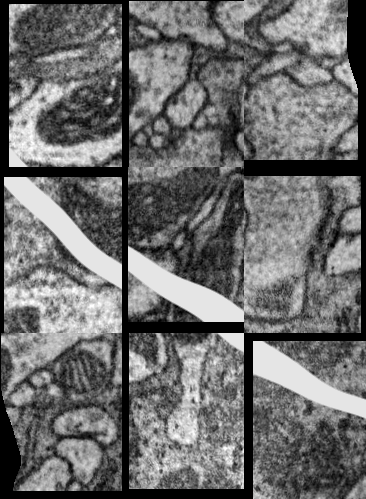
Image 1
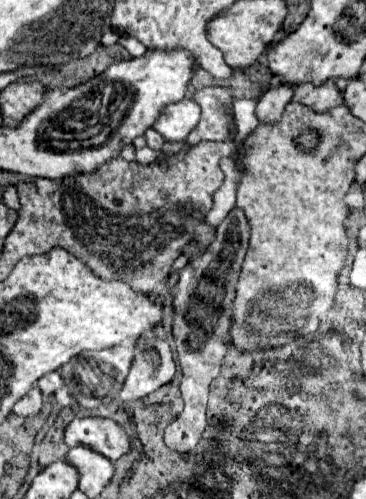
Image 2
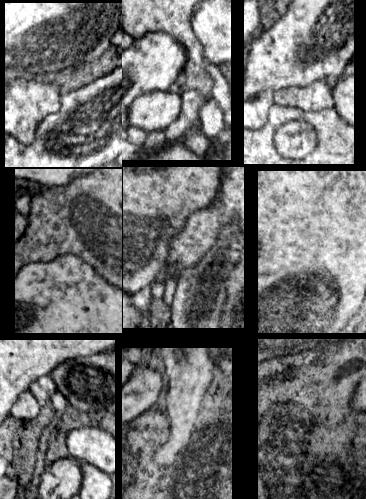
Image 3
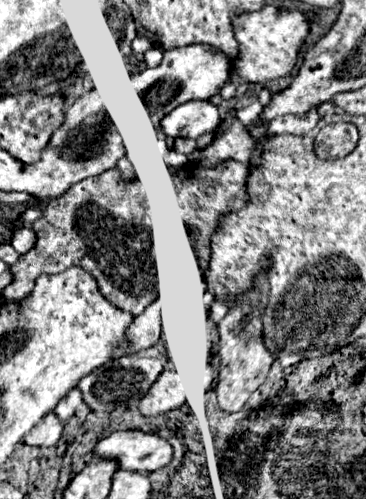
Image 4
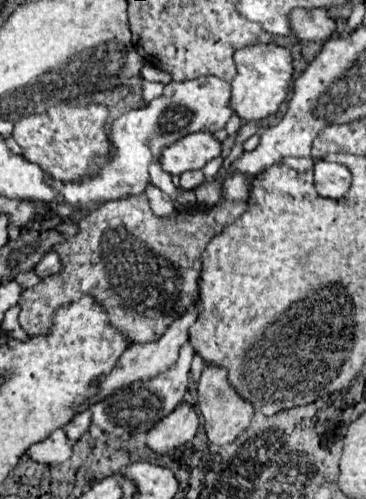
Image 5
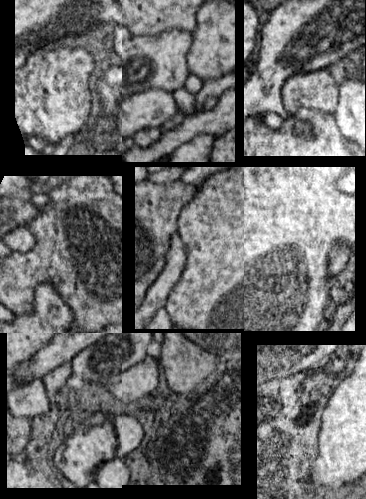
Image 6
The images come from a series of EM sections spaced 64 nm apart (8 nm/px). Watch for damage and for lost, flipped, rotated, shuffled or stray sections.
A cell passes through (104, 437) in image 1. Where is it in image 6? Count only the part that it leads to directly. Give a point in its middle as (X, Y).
(124, 434)

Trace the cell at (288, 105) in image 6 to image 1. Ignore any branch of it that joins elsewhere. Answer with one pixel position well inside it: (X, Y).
(307, 74)

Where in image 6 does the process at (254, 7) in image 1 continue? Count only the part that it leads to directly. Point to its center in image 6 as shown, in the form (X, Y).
(221, 42)

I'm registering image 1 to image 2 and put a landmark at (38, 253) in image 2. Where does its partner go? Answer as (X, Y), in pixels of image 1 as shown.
(25, 274)

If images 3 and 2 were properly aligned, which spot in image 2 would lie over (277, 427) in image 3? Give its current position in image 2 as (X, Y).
(263, 426)

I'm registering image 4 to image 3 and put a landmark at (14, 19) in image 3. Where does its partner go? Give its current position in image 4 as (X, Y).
(8, 35)

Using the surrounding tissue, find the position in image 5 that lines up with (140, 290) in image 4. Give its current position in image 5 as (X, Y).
(159, 312)

